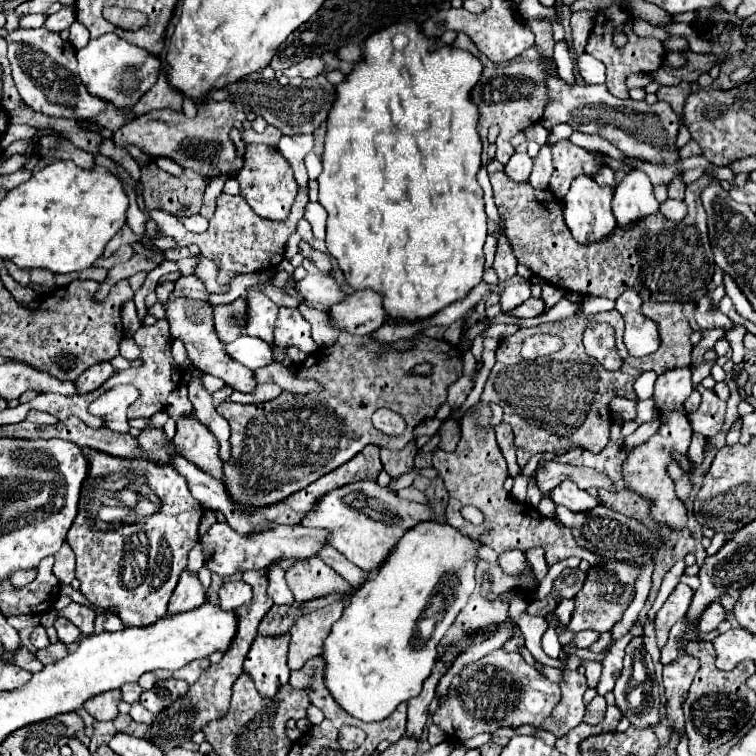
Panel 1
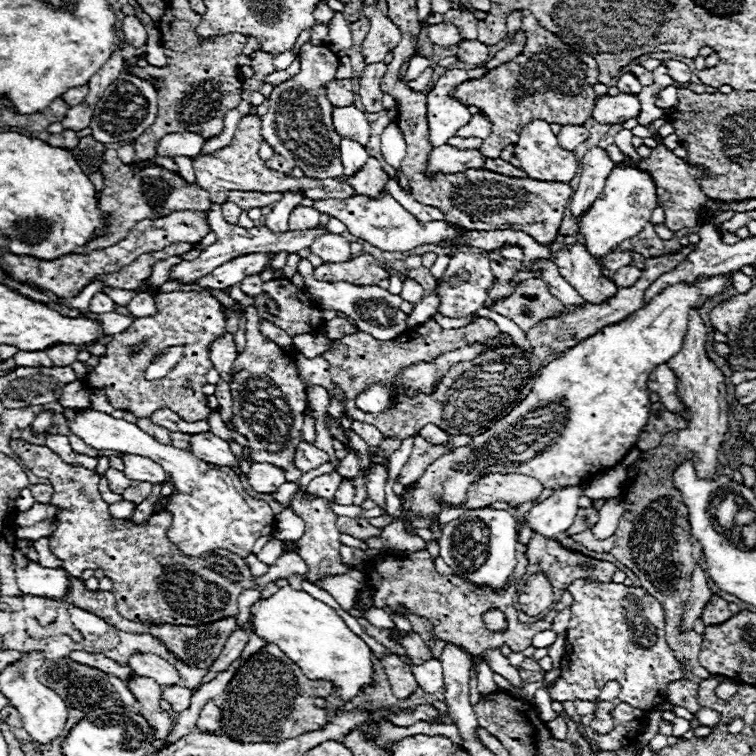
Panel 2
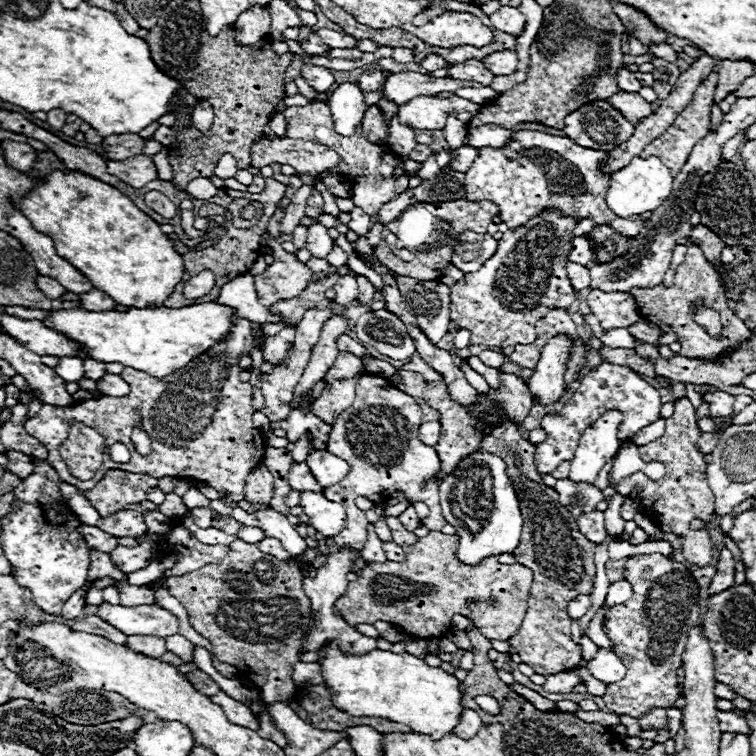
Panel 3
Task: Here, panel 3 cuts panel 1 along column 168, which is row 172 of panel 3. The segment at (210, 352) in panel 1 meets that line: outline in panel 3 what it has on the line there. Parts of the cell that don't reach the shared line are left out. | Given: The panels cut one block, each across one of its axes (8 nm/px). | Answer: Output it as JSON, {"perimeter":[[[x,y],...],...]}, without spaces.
{"perimeter":[[[262,138],[252,148],[252,166],[264,168],[268,164],[290,164],[300,174],[320,176],[326,170],[338,168],[340,156],[322,144],[294,138]]]}

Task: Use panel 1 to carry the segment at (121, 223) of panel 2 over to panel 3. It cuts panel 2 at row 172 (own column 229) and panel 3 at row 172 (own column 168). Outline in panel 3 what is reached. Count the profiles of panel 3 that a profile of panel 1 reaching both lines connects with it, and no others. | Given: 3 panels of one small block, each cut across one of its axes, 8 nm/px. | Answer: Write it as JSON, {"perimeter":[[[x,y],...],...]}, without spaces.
{"perimeter":[[[134,156],[130,160],[110,160],[108,162],[110,174],[118,176],[122,182],[130,184],[132,188],[142,188],[144,184],[152,182],[158,178],[156,164],[152,162],[150,156]]]}

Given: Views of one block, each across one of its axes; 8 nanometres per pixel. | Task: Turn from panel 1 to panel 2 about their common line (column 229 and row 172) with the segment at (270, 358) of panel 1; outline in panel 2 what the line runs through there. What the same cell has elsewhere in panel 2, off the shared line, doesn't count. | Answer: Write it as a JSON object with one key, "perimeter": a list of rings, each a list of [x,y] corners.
{"perimeter":[[[342,138],[342,142],[340,142],[340,158],[342,158],[342,164],[344,164],[344,176],[350,176],[350,174],[354,174],[358,168],[362,168],[366,164],[368,152],[356,140]]]}

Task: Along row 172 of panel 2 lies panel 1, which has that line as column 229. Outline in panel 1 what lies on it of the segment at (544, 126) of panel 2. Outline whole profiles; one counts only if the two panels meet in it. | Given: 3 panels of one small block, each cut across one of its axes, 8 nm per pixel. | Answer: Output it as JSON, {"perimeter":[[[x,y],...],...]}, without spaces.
{"perimeter":[[[216,522],[208,534],[200,540],[204,548],[204,564],[218,576],[232,576],[236,572],[258,570],[270,566],[278,558],[314,558],[328,544],[328,530],[306,526],[276,526],[264,534],[252,534],[252,538],[240,538],[226,522]]]}

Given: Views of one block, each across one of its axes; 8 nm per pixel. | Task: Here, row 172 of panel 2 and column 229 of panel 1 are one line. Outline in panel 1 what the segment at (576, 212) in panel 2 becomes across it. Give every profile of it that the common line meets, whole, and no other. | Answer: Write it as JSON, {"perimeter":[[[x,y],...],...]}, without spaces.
{"perimeter":[[[226,582],[218,590],[220,596],[220,608],[222,610],[236,610],[242,604],[248,604],[248,598],[252,598],[252,590],[246,582]]]}

